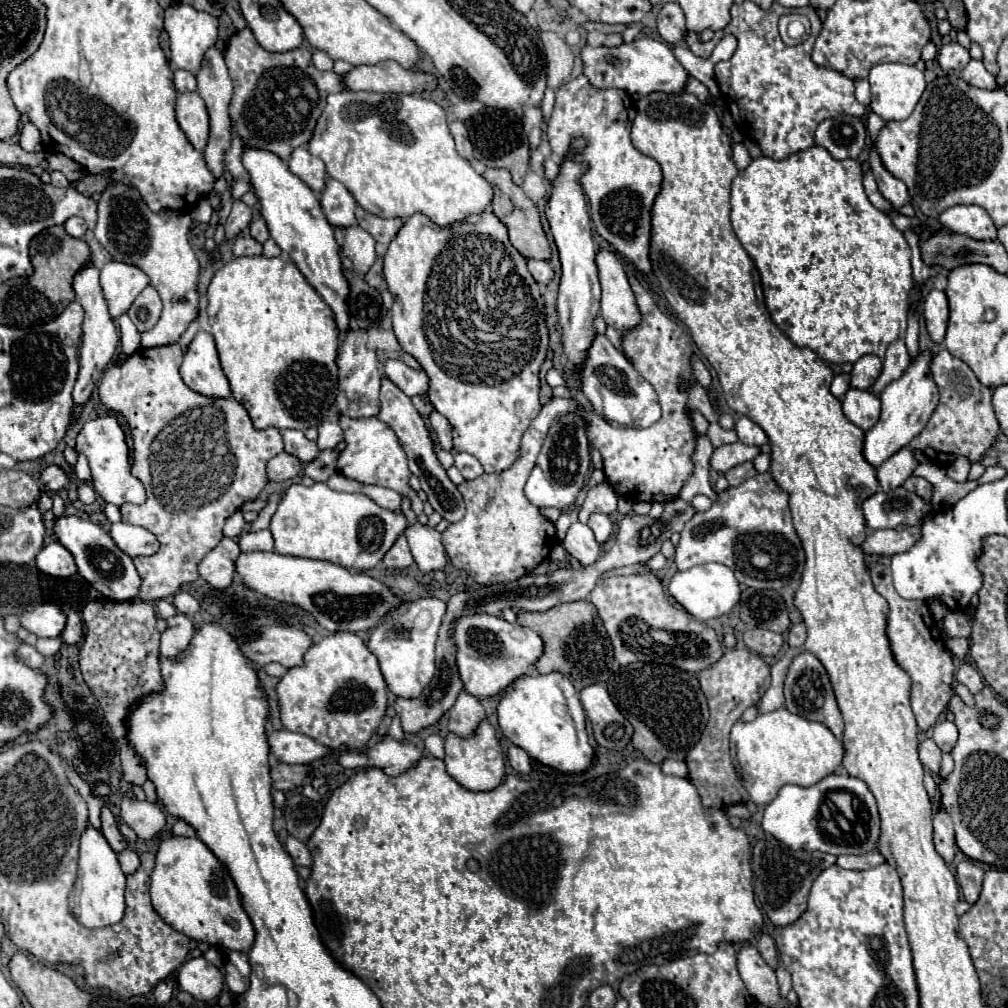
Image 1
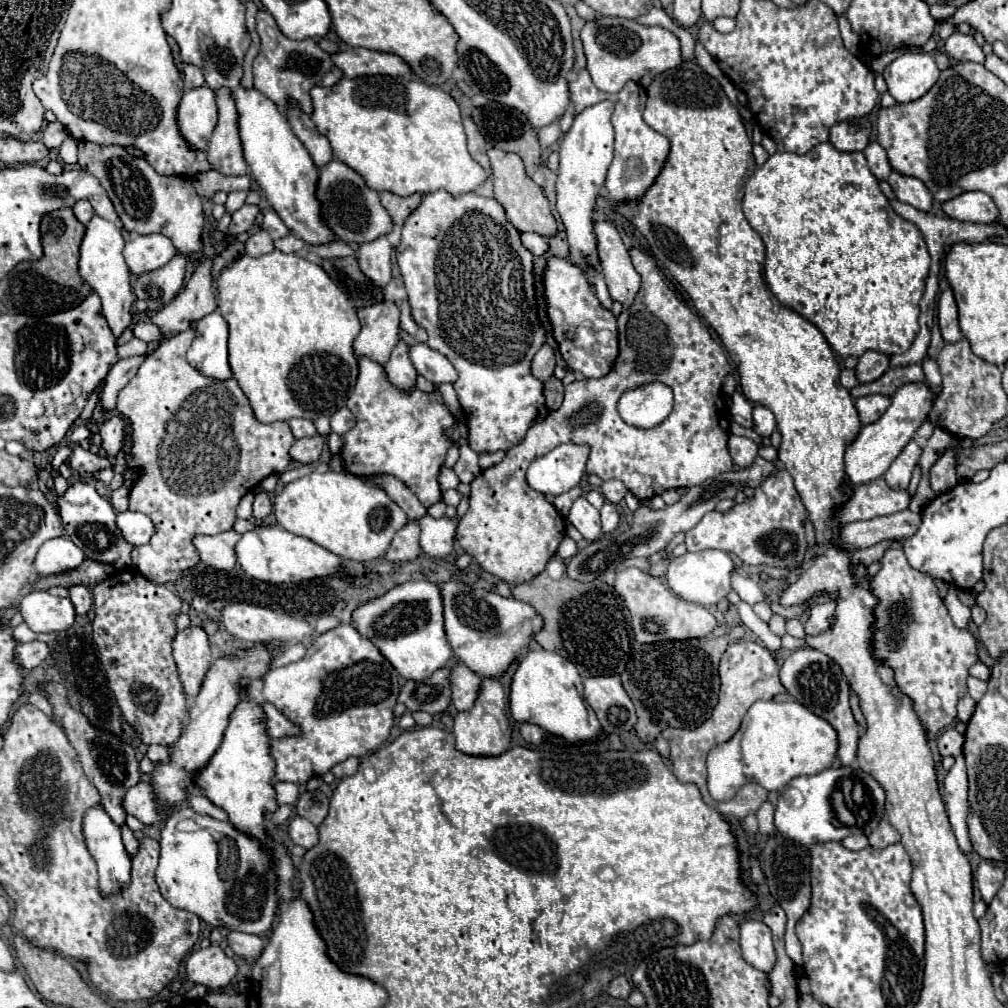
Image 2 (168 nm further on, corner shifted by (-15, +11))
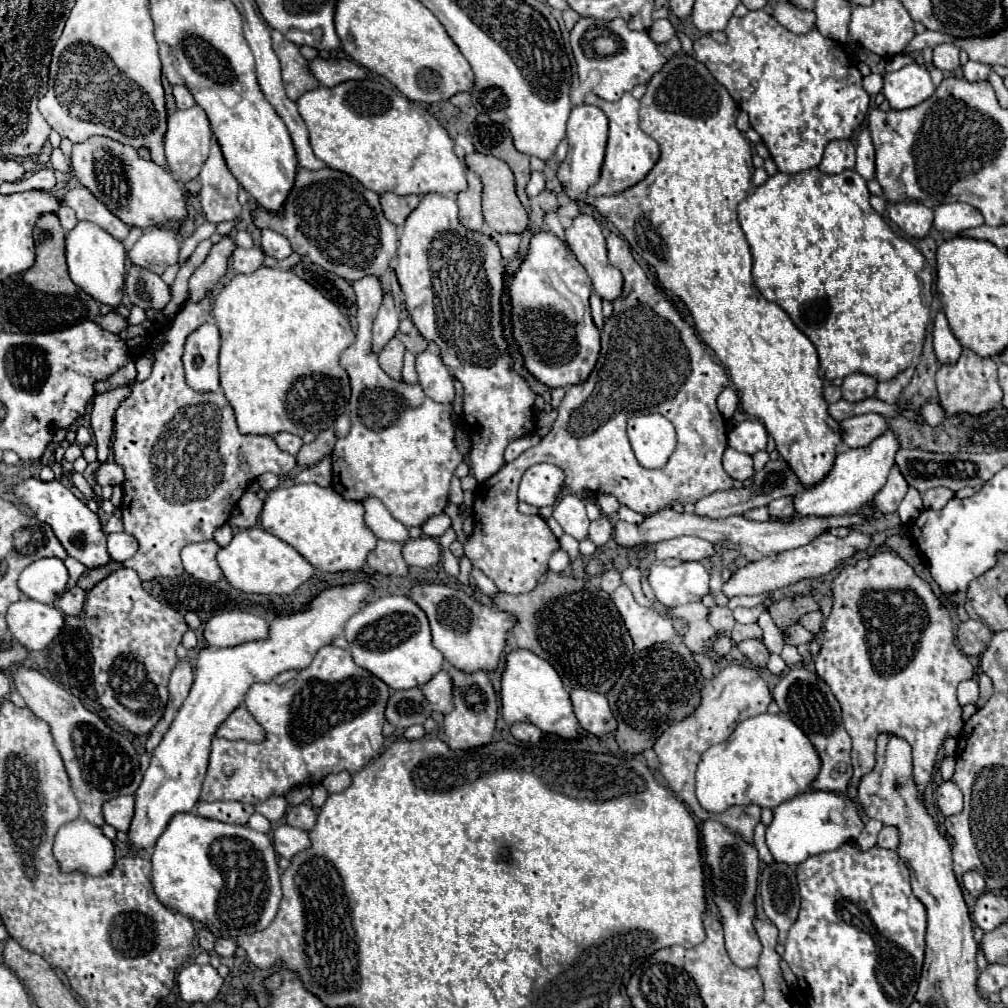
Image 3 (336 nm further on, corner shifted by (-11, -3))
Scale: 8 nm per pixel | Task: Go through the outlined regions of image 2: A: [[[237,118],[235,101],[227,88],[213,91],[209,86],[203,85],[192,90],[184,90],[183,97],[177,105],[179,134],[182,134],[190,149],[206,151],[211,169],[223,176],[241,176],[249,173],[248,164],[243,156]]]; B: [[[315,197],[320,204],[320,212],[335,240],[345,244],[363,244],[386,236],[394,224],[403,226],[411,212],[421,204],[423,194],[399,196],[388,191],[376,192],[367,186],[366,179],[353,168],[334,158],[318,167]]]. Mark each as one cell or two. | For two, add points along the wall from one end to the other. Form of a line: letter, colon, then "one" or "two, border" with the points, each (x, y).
A: two, border (216, 91), (214, 100), (217, 109), (217, 121), (210, 135), (206, 150)
B: two, border (380, 192), (380, 202), (393, 224)

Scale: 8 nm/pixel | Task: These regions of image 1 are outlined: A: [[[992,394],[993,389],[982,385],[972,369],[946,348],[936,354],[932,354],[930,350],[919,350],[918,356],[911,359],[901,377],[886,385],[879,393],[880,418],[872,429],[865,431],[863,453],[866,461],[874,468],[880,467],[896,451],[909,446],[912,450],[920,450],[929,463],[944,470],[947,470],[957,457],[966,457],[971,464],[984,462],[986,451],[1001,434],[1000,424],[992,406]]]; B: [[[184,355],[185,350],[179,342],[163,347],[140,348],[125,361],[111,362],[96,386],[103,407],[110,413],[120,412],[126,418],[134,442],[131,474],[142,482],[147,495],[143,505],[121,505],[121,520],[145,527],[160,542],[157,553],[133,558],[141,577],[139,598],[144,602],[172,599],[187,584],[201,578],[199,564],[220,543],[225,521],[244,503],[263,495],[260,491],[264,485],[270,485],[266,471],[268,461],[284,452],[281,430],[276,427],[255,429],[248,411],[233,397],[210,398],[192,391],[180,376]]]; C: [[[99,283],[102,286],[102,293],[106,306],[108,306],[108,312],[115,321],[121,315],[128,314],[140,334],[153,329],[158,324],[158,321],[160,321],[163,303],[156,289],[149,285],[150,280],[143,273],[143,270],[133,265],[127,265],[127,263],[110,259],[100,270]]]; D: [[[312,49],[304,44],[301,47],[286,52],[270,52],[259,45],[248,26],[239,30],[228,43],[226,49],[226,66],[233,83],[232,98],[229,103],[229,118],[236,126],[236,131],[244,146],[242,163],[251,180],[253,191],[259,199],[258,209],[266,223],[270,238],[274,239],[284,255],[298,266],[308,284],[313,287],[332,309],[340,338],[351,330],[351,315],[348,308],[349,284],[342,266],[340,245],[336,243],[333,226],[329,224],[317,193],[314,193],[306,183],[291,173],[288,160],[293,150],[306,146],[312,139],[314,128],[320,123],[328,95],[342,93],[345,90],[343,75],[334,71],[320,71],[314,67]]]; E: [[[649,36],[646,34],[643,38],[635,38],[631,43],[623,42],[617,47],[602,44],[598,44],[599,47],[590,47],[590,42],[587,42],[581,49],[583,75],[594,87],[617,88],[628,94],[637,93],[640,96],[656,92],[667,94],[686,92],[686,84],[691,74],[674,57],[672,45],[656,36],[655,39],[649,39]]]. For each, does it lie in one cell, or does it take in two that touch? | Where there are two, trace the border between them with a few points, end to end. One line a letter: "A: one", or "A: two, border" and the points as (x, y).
A: two, border (934, 354), (931, 358), (930, 370), (939, 398), (927, 423), (909, 445)
B: one
C: two, border (148, 285), (131, 302), (126, 311), (127, 313)
D: two, border (245, 149), (260, 148), (269, 150), (286, 162)
E: one

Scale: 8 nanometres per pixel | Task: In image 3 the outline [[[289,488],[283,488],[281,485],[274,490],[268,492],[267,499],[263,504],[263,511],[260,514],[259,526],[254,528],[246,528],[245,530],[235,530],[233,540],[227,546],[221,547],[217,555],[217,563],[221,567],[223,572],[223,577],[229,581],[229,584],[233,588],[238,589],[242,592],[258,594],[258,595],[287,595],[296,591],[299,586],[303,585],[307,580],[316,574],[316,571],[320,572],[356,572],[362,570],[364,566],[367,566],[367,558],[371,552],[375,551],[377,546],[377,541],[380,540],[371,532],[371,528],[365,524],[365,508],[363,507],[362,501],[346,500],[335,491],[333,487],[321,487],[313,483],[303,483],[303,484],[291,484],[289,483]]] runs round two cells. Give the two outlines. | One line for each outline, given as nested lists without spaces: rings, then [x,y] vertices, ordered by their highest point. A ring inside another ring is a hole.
[[[313,483],[291,484],[289,488],[281,485],[268,492],[260,514],[259,526],[277,536],[277,538],[293,546],[301,556],[315,566],[320,572],[356,572],[367,566],[367,558],[375,551],[377,541],[380,540],[365,524],[365,508],[362,501],[346,500],[333,487],[321,487]]]
[[[261,526],[235,530],[233,540],[219,550],[217,563],[233,588],[258,595],[291,594],[316,574],[315,566],[293,546],[269,534]]]

